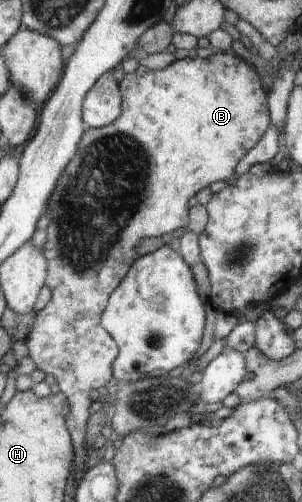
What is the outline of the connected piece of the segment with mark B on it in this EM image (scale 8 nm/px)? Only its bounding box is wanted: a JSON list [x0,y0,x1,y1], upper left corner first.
[25,51,269,472]

